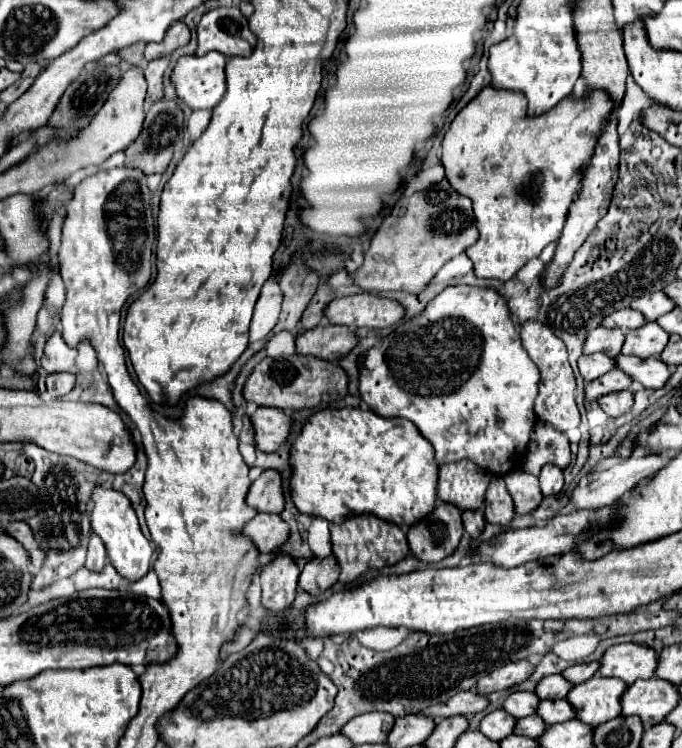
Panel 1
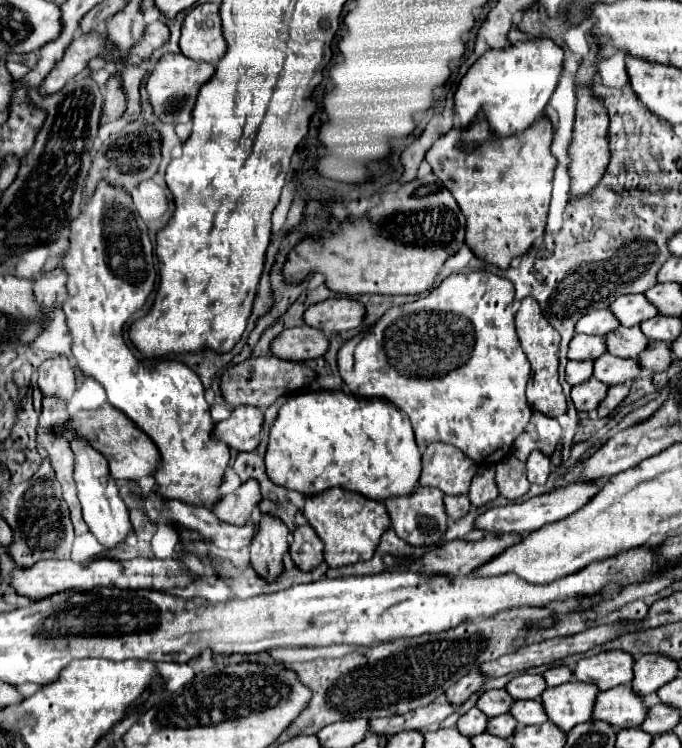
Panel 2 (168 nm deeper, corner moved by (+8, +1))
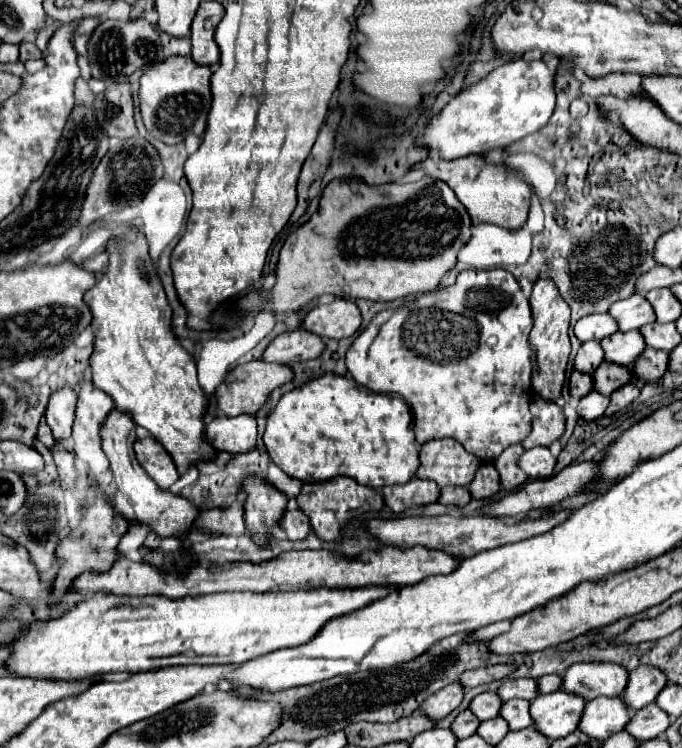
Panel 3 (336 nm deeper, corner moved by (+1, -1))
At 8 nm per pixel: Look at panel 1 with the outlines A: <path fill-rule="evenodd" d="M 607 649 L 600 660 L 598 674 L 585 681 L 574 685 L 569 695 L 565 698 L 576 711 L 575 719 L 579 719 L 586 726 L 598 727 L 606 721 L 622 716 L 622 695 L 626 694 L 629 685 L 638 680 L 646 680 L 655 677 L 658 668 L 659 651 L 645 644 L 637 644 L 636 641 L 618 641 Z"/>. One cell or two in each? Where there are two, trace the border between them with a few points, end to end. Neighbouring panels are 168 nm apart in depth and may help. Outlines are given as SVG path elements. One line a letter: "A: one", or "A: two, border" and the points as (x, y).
A: two, border (598, 674), (620, 678), (628, 686)

